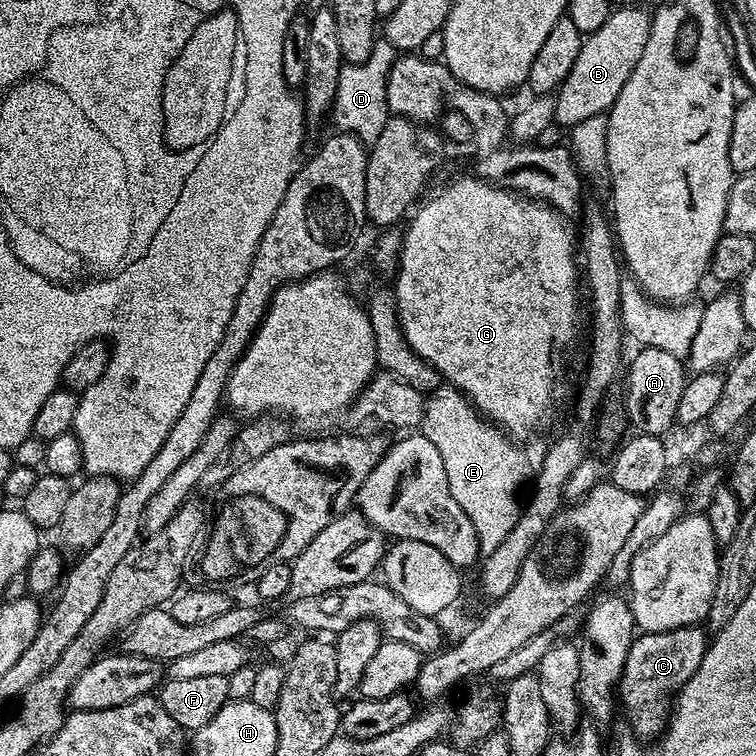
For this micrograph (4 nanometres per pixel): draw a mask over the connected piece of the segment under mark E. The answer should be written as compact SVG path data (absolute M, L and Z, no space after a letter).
M441 386L427 397L422 432L430 442L434 442L434 446L438 446L438 454L442 454L442 464L446 466L448 489L454 502L458 502L458 506L466 510L466 518L470 518L474 526L481 553L487 554L498 550L498 546L502 546L502 538L506 538L506 534L514 530L520 517L522 511L520 491L523 490L524 483L526 488L529 481L533 479L534 460L532 464L531 458L516 445L519 443L509 436L503 427L497 426L487 415L482 414L481 409L460 389L451 386Z

